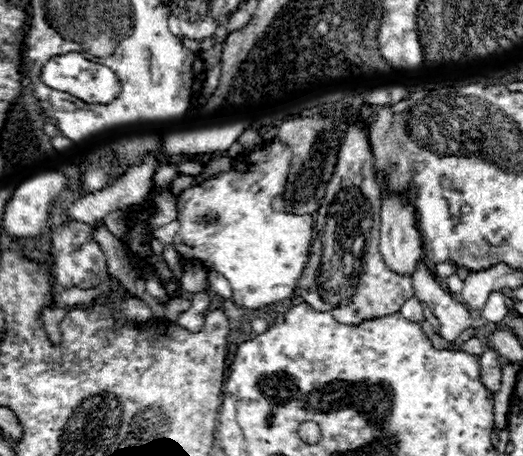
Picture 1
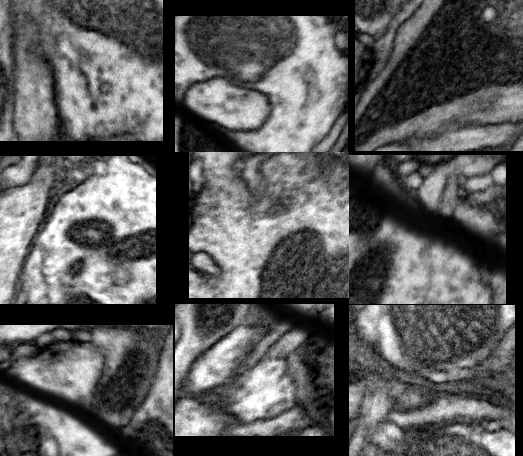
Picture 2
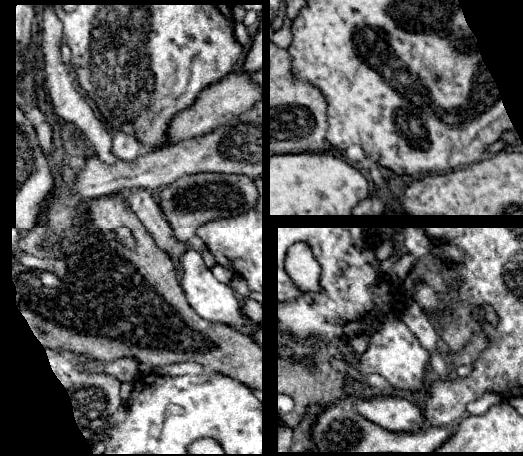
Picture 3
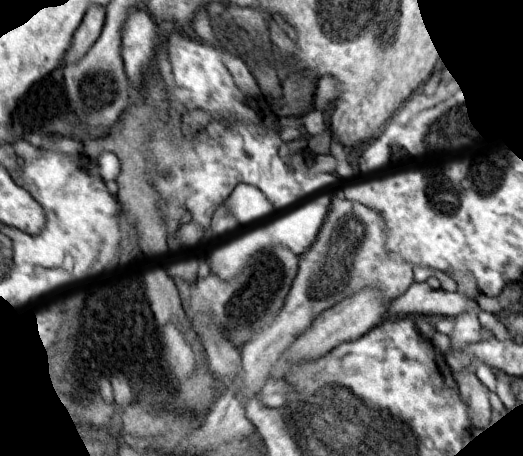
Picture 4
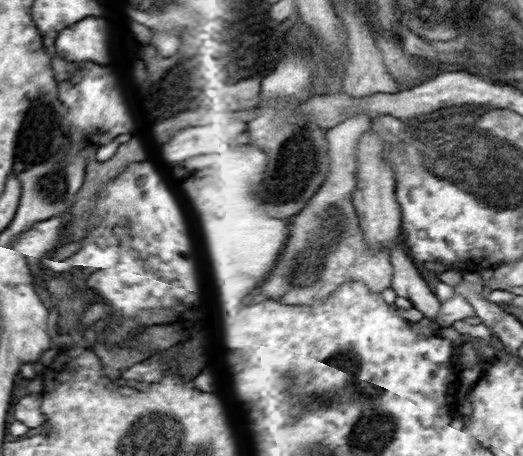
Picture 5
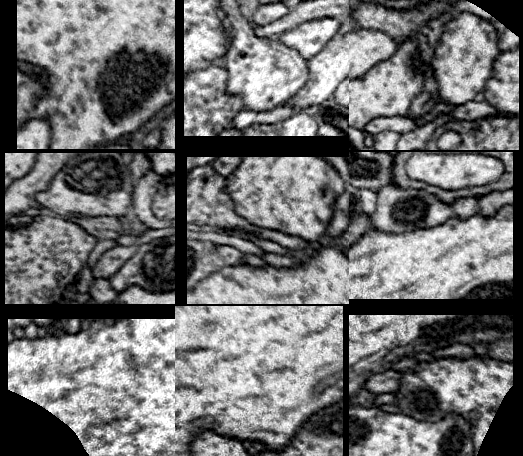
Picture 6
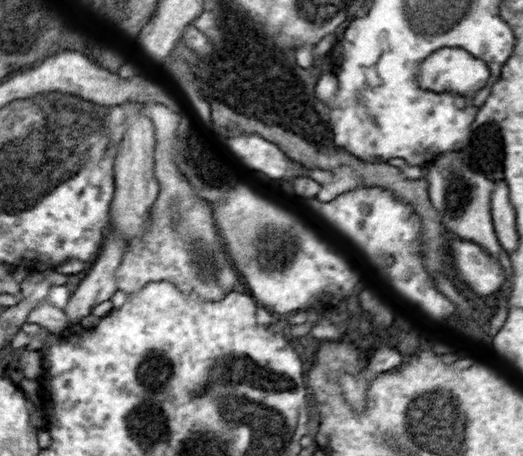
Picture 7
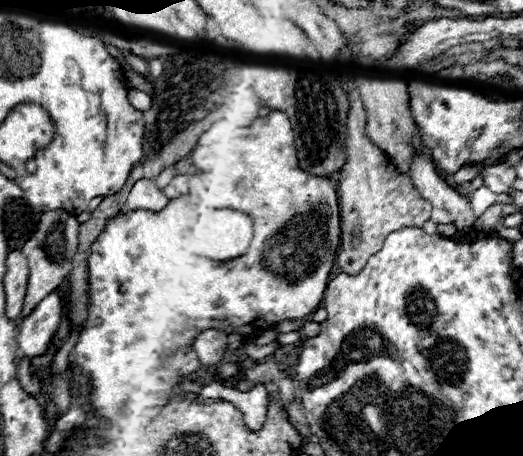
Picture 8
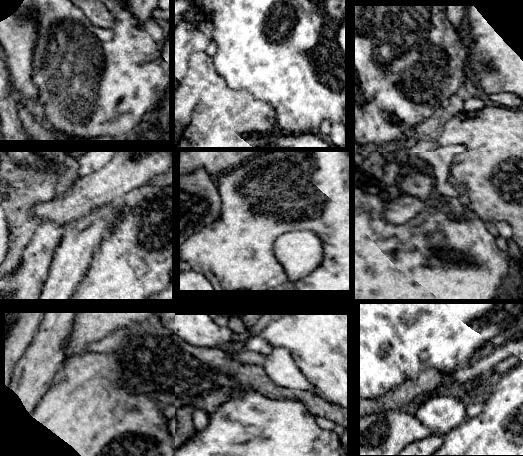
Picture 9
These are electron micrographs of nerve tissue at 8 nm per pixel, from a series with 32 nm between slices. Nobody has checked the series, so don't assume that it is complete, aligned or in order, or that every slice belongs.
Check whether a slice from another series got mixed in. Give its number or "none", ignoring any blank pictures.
6

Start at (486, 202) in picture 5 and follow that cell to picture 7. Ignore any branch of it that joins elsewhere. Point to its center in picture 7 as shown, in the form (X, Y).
(33, 179)

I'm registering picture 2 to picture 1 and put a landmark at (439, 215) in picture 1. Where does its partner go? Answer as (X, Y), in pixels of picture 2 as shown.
(79, 92)

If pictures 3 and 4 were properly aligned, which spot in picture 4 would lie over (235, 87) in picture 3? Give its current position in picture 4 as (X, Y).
(376, 308)

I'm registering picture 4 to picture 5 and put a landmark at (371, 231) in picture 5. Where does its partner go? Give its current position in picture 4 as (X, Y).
(357, 304)

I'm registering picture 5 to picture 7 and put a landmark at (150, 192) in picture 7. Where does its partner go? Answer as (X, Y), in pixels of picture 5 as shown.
(359, 199)

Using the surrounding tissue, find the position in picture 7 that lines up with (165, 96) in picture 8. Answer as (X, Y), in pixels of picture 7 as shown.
(298, 90)

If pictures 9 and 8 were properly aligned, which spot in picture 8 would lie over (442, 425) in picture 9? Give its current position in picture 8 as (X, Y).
(26, 322)

